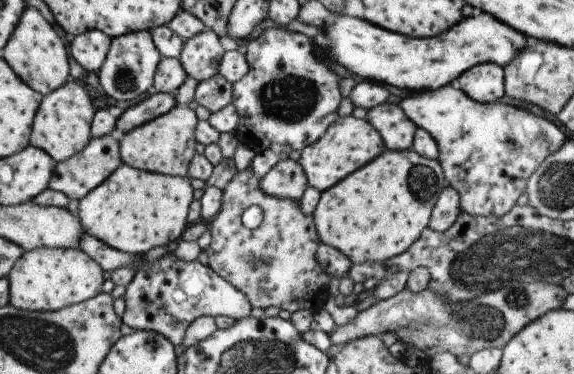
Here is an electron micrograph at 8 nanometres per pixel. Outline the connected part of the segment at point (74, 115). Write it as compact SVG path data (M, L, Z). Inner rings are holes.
M68 78L61 87L42 97L31 124L29 145L43 150L55 163L69 159L89 143L93 112L83 84Z

